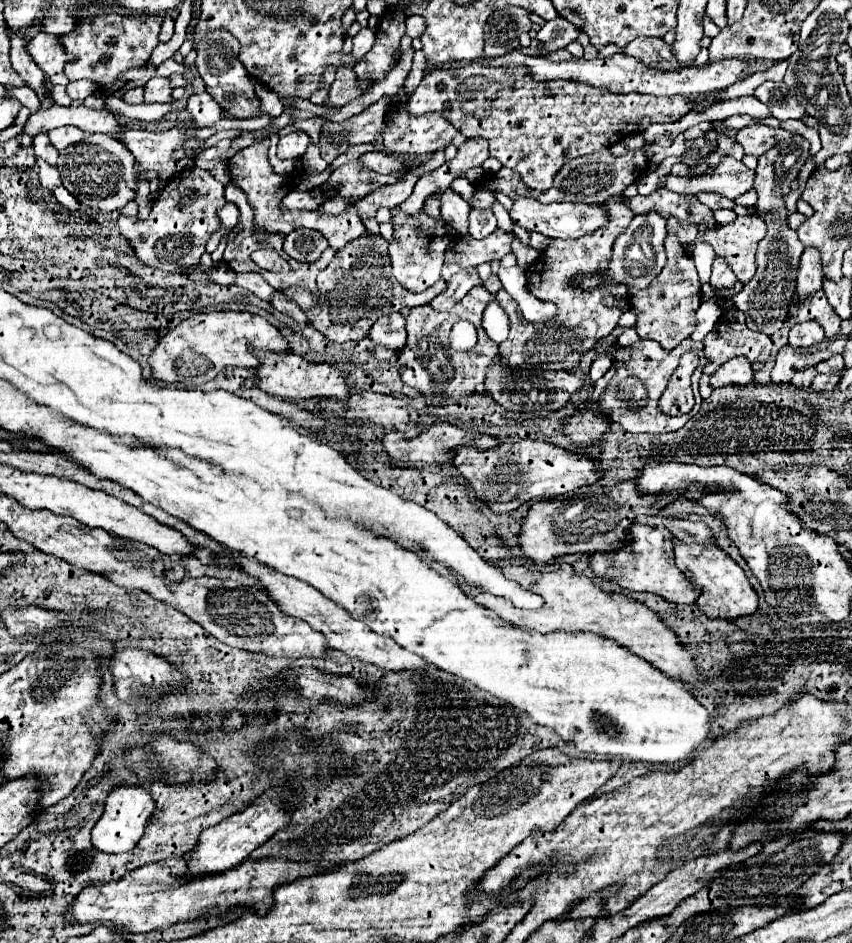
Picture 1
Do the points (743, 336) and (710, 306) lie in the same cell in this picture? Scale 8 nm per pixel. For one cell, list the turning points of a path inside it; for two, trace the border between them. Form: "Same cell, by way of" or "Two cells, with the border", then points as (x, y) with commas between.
Two cells, with the border (703, 342), (703, 339), (715, 328), (715, 325), (717, 325), (717, 323), (719, 322), (719, 319), (722, 317), (722, 312), (724, 309)

